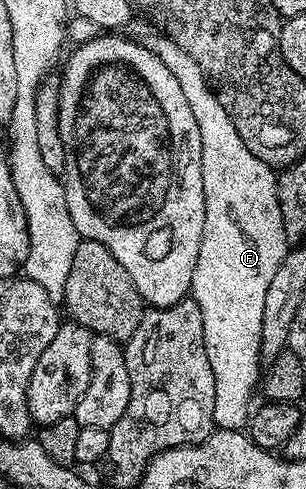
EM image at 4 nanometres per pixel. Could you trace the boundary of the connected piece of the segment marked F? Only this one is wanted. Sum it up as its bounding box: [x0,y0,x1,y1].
[136,31,288,431]

